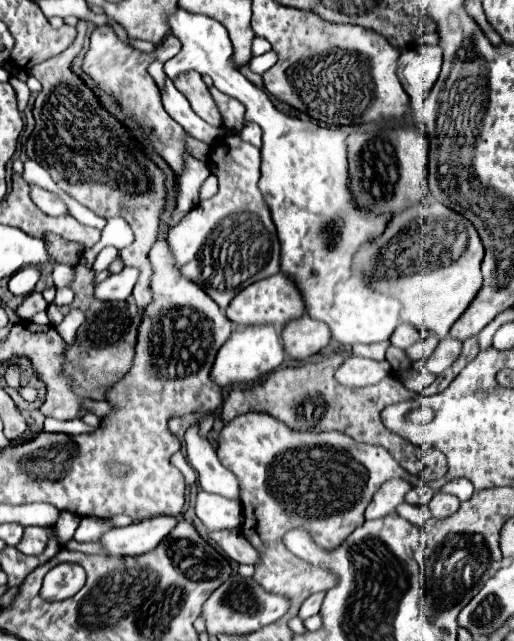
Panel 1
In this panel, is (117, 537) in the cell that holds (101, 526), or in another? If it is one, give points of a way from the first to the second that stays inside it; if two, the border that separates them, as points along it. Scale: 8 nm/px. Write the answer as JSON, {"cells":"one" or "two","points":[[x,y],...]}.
{"cells":"two","points":[[100,541],[101,537],[105,535],[105,533],[108,533],[112,528],[126,527],[129,526],[133,521]]}

